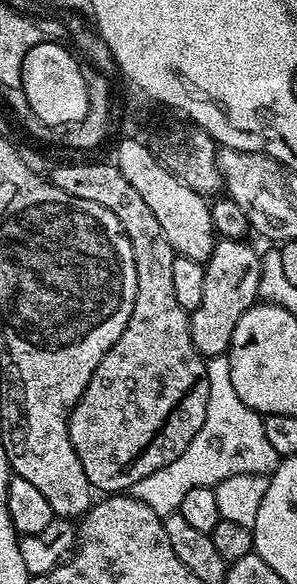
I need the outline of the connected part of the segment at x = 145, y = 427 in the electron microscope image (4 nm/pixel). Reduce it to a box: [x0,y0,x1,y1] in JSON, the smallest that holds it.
[54,163,208,495]

